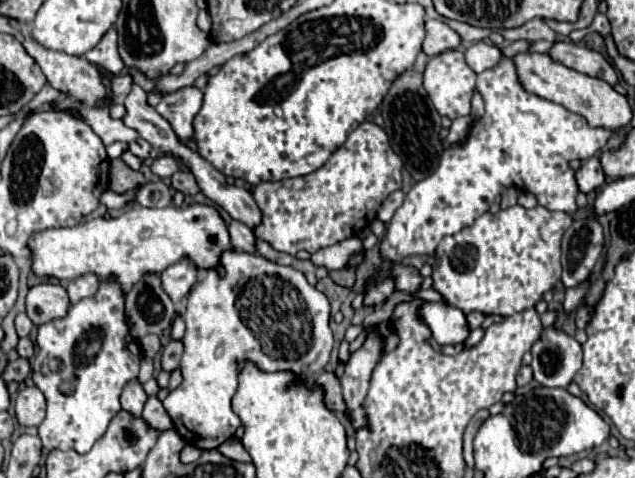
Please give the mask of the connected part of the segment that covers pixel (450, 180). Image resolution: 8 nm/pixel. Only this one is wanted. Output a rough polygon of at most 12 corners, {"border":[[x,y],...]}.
{"border":[[476,79],[486,113],[388,223],[382,255],[434,255],[502,189],[574,213],[572,159],[612,131],[518,85]]}

